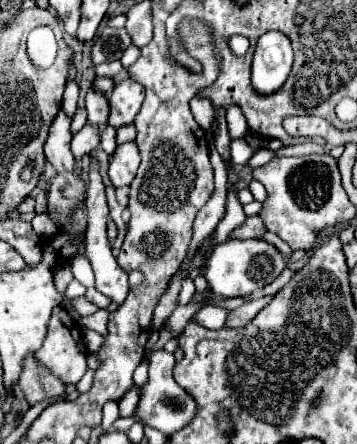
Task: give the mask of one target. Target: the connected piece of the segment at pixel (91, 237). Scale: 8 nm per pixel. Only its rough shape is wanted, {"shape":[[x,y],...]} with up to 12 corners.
{"shape":[[98,161],[86,189],[86,257],[94,287],[122,303],[130,291],[106,237],[106,193]]}

